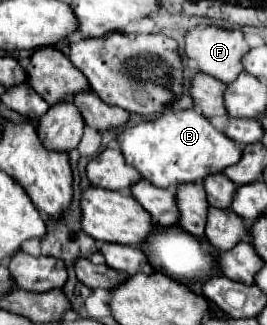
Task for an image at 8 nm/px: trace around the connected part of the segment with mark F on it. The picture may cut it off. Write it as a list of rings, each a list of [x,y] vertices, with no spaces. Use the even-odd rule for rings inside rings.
[[[205,25],[205,27],[193,27],[187,31],[185,35],[185,47],[183,53],[197,61],[197,69],[201,73],[207,73],[223,83],[231,83],[235,81],[235,77],[243,71],[241,67],[241,57],[245,55],[245,51],[249,51],[249,45],[243,39],[241,31],[233,31],[233,29],[221,29],[215,25]]]

